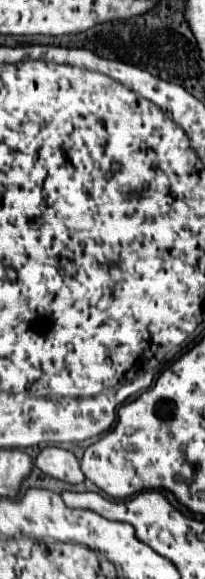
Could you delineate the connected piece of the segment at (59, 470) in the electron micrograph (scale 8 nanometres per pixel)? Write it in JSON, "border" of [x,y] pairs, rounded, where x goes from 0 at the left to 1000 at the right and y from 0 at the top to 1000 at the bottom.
{"border":[[[268,770],[220,774],[171,791],[171,805],[210,819],[239,819],[239,822],[307,829],[327,836],[385,836],[415,829],[415,819],[395,815],[376,791],[337,777],[307,777],[307,774],[268,774]]]}

